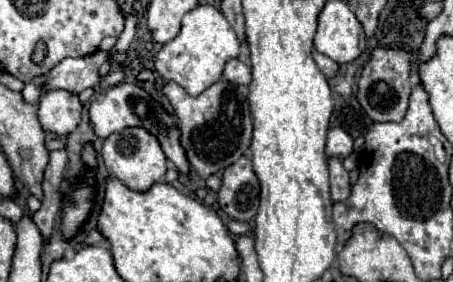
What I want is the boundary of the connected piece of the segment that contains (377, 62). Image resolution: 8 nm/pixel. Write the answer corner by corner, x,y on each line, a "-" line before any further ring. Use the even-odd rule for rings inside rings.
375,49
371,61
363,67
357,99
373,121
401,121
405,117
411,95
411,53
403,49

